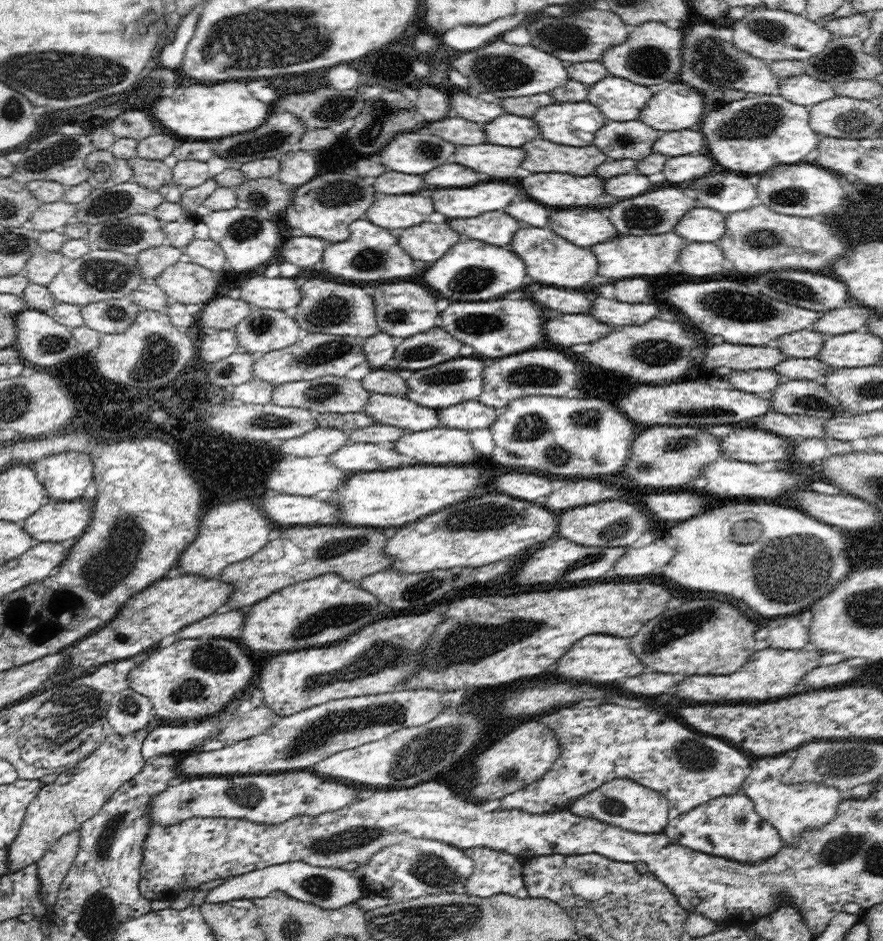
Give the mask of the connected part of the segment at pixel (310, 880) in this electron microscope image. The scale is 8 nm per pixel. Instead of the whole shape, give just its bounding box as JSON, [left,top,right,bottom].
[205,861,361,910]

